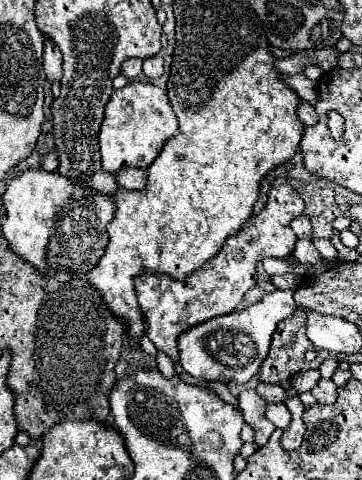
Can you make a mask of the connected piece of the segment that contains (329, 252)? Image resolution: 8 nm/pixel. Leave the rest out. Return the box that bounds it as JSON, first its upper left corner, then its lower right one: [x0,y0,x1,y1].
[313,239,338,260]

